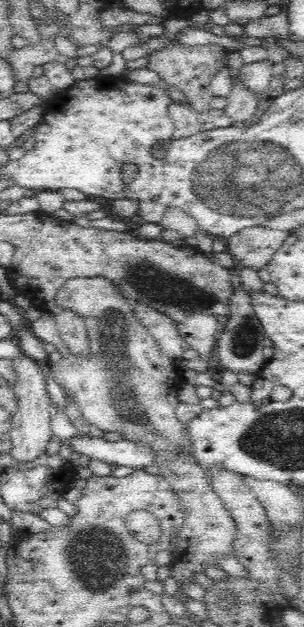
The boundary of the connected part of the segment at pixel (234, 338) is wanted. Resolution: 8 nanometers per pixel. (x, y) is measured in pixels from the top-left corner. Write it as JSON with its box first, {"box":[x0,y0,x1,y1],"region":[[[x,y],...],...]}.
{"box":[217,289,267,375],"region":[[[233,289],[234,292],[228,299],[228,308],[230,311],[229,321],[225,329],[221,332],[217,347],[217,357],[224,371],[231,371],[235,375],[251,374],[257,375],[261,368],[266,364],[267,360],[263,357],[263,326],[251,308],[251,298],[243,289]]]}

